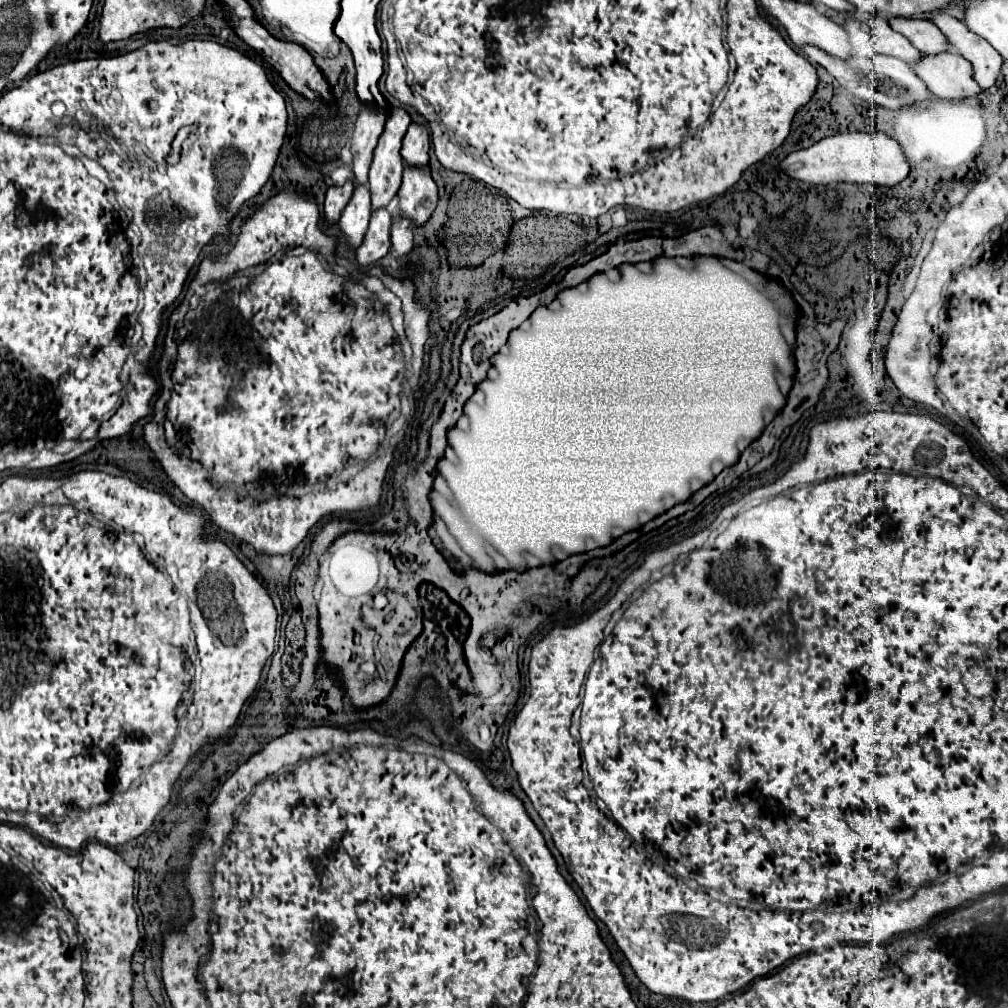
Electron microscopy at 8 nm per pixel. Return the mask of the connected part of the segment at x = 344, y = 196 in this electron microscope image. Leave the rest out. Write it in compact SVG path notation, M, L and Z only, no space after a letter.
M347 180L343 186L331 186L325 196L325 218L327 222L337 222L341 216L341 210L347 206L351 194L353 194L353 180Z

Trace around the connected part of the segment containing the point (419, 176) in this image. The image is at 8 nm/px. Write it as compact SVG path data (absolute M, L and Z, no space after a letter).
M429 164L405 166L403 184L399 188L401 216L411 218L415 224L425 224L437 204L437 184L431 178Z

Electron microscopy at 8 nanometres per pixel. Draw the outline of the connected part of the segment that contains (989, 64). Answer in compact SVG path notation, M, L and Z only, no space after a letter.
M933 12L931 22L943 32L951 50L971 62L975 82L981 88L989 88L991 84L995 84L995 78L1003 64L1003 58L987 40L973 34L965 26L965 22L957 20L949 14L943 14L943 12Z

